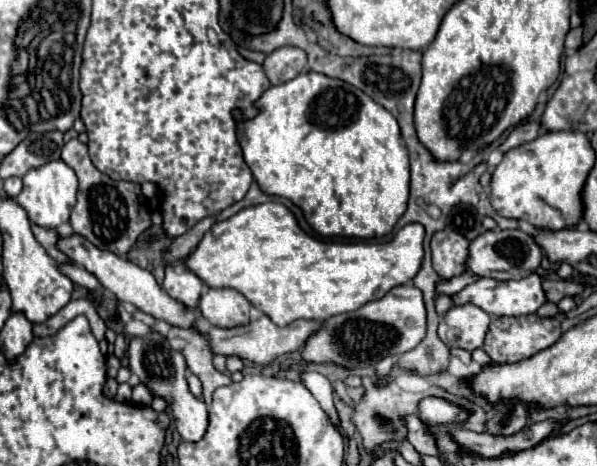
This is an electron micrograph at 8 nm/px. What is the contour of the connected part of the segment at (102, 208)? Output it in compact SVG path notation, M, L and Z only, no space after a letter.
M72 138L62 146L62 160L76 172L80 188L78 202L72 208L70 224L76 234L88 238L94 246L110 250L114 254L126 256L130 246L140 238L140 234L150 226L148 202L140 192L140 218L138 218L138 184L134 182L114 182L102 174L88 158L88 146Z

